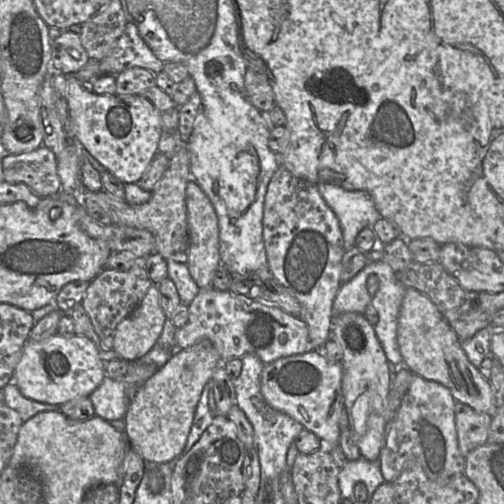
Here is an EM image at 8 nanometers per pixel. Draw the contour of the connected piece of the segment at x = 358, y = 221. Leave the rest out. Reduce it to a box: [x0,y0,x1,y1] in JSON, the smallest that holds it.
[318,183,381,250]

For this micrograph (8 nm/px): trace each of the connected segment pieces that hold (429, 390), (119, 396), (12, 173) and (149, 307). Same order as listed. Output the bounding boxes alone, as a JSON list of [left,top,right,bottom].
[[378,373,465,483],[89,376,128,422],[2,145,61,198],[113,285,166,361]]

